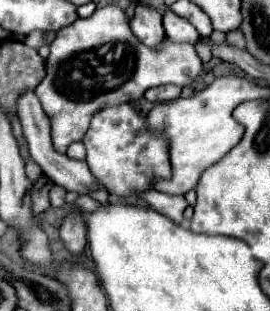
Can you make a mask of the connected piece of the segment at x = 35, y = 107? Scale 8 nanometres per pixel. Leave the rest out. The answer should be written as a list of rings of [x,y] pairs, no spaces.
[[[27,91],[27,93],[23,93],[19,97],[19,101],[17,101],[17,115],[19,115],[19,121],[23,125],[23,135],[25,135],[27,143],[29,143],[31,159],[43,169],[43,173],[47,177],[53,179],[55,185],[61,185],[67,191],[75,191],[79,195],[89,195],[93,191],[99,191],[101,183],[91,175],[91,171],[85,161],[73,161],[67,155],[61,155],[61,153],[57,153],[53,149],[51,139],[49,139],[49,117],[43,113],[41,103],[39,103],[39,99],[35,99],[33,91]]]

